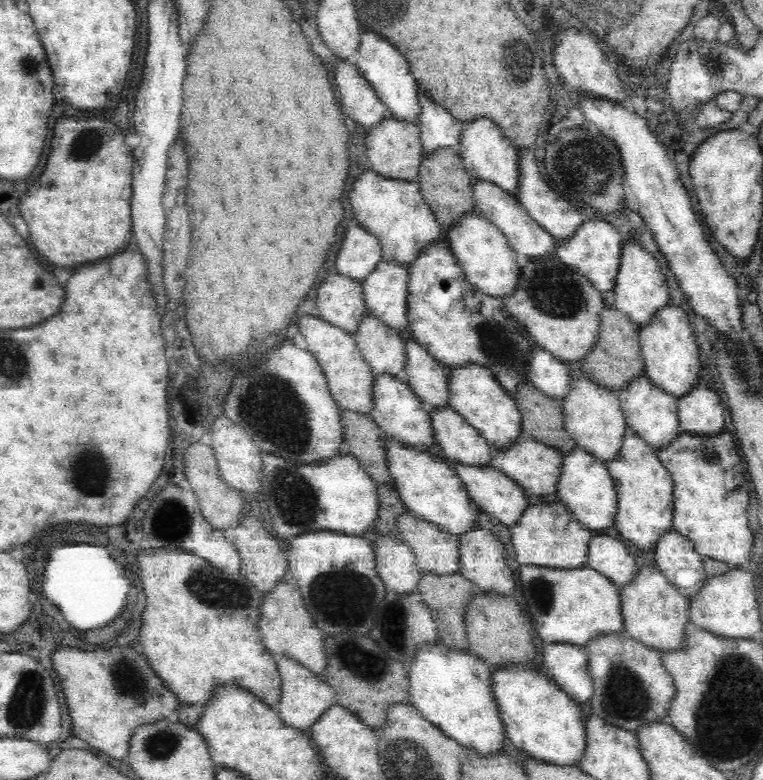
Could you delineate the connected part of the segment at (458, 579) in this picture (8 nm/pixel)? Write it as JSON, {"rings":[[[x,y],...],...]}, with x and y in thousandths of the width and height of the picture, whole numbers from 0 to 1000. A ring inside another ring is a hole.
{"rings":[[[552,733],[552,740],[547,746],[547,756],[553,763],[553,769],[567,788],[567,796],[571,801],[574,818],[588,829],[595,832],[615,832],[609,817],[609,805],[607,799],[607,785],[609,783],[609,772],[624,756],[611,740],[600,736],[571,737]]]}

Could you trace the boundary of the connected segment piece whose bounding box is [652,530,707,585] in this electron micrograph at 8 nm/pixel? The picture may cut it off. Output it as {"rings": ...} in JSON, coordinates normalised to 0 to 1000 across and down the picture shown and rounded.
{"rings":[[[875,679],[862,688],[856,697],[857,715],[862,729],[872,737],[878,747],[883,747],[883,736],[891,728],[910,728],[920,736],[917,750],[925,744],[923,726],[917,712],[912,708],[907,694],[902,688]]]}

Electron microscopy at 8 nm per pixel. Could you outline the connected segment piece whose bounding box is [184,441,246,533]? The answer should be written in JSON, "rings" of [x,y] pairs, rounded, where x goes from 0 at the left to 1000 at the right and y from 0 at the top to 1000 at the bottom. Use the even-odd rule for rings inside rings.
{"rings":[[[271,565],[254,567],[241,577],[241,610],[256,632],[270,669],[282,678],[298,683],[303,681],[309,674],[313,662],[318,659],[317,651],[321,649],[322,637],[288,613],[280,579]]]}

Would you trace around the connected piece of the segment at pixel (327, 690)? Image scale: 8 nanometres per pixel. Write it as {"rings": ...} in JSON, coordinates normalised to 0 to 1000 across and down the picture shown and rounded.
{"rings":[[[355,840],[367,865],[367,895],[358,905],[362,917],[379,932],[400,936],[442,900],[438,883],[412,860],[377,840]]]}

